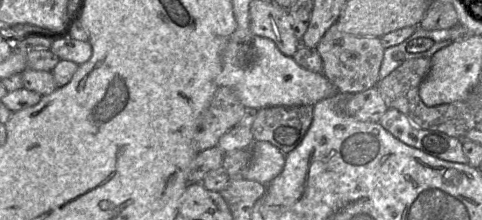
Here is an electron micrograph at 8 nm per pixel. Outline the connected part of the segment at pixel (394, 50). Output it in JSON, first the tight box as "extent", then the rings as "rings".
{"extent":[379,36,452,80],"rings":[[[421,36],[416,37],[415,39],[411,39],[408,38],[407,40],[405,40],[404,42],[402,42],[399,45],[396,46],[392,46],[389,48],[386,48],[384,51],[384,58],[383,58],[383,62],[379,71],[379,78],[380,80],[387,77],[392,71],[394,71],[396,68],[398,68],[399,66],[401,66],[401,64],[403,64],[405,61],[407,60],[411,60],[411,59],[418,59],[418,58],[431,58],[437,51],[439,51],[440,49],[450,45],[452,43],[451,40],[445,40],[442,42],[437,42],[434,38],[430,38],[432,39],[435,43],[434,45],[428,49],[425,52],[418,52],[418,53],[410,53],[408,52],[408,46],[410,46],[415,40],[421,38]]]}

